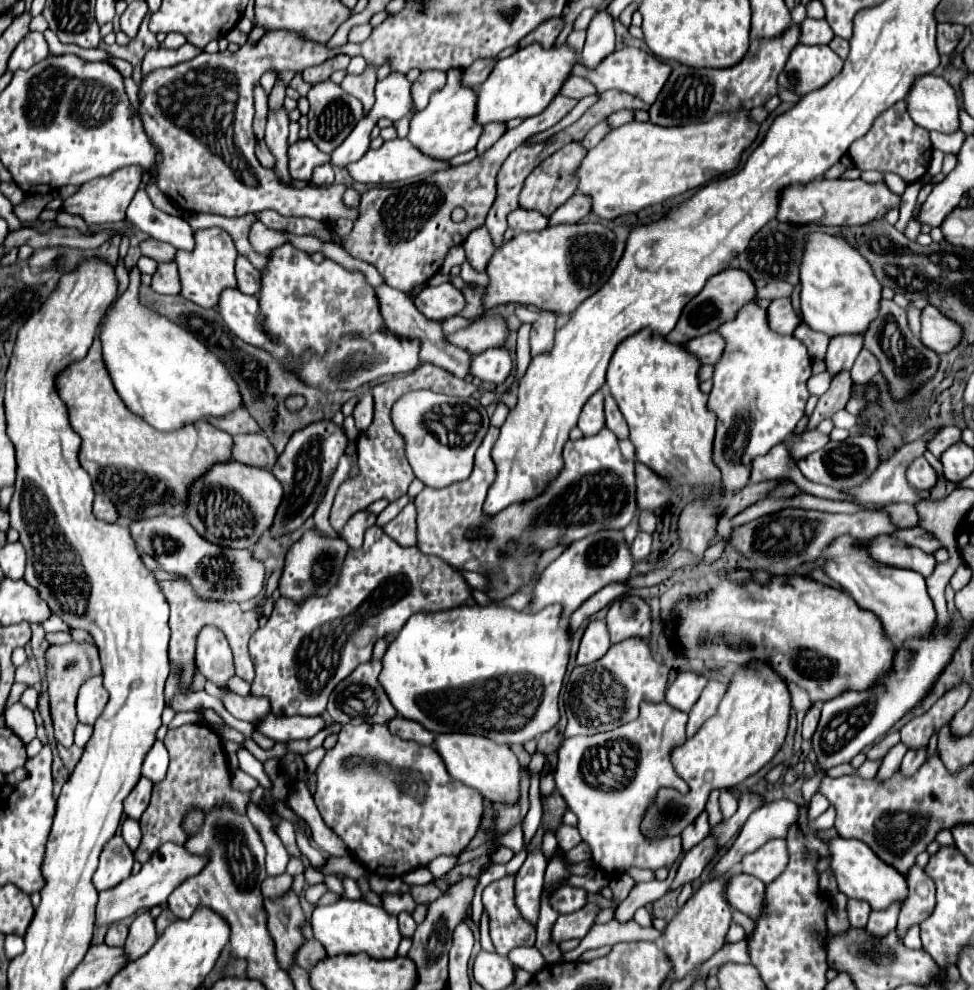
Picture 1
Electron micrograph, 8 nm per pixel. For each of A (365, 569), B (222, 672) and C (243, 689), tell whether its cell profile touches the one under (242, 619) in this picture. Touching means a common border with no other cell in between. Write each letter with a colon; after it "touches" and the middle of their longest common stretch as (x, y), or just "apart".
A: touches (251, 657)
B: touches (225, 638)
C: touches (243, 679)

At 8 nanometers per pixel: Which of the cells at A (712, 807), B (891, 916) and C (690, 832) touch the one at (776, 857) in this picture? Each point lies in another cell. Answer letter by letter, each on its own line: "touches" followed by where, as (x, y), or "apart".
A: apart
B: apart
C: apart

